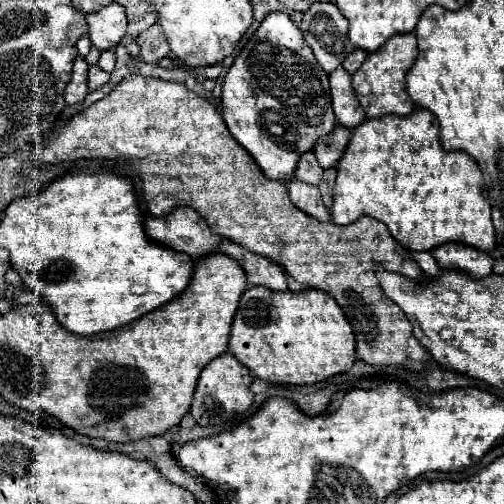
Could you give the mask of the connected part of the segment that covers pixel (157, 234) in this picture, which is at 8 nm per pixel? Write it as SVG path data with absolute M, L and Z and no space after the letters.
M179 206L167 216L143 216L143 222L149 238L185 252L193 260L215 252L219 246L219 236L211 234L205 220L189 206Z

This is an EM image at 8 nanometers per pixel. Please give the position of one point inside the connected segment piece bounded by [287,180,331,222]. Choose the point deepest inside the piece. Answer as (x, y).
(305, 196)

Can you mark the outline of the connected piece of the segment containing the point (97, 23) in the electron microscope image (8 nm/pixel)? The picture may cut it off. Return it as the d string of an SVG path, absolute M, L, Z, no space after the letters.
M107 4L99 12L85 14L87 26L89 26L89 38L97 50L111 50L115 48L121 38L127 32L127 18L123 6L117 4Z

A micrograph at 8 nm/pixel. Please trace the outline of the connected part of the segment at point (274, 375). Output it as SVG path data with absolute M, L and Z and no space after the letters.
M251 286L235 312L229 348L257 378L271 384L315 384L347 372L355 358L353 330L337 302L321 290L277 292Z

